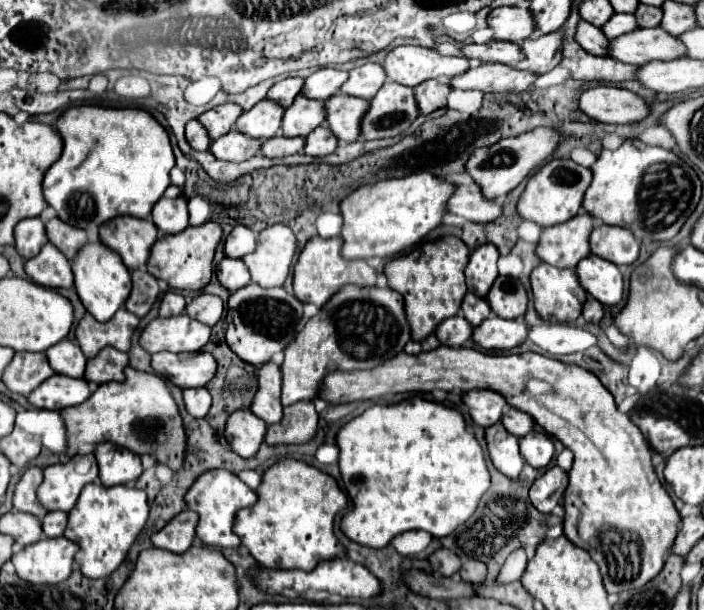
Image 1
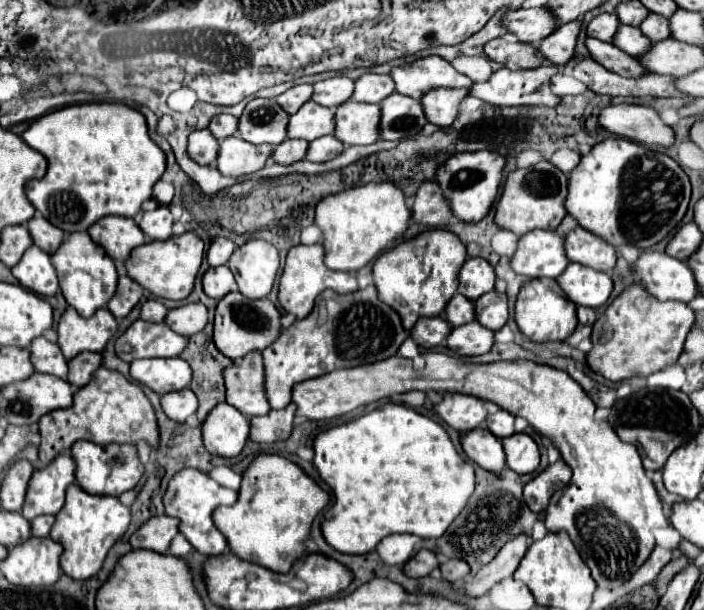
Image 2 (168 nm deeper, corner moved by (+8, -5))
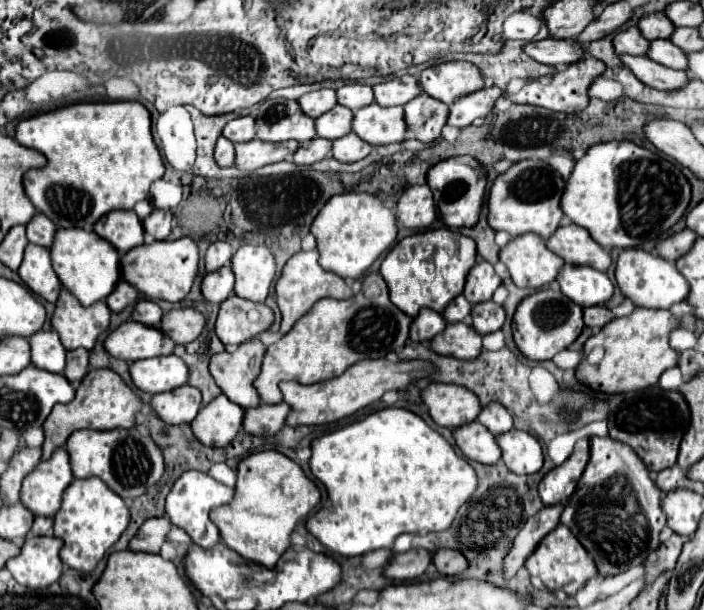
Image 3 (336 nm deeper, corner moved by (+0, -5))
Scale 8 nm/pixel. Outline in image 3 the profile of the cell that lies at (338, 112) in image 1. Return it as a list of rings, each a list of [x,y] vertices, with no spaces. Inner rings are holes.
[[[374,102],[354,114],[352,130],[372,146],[402,142],[406,138],[406,120],[402,118],[402,106],[384,108]]]

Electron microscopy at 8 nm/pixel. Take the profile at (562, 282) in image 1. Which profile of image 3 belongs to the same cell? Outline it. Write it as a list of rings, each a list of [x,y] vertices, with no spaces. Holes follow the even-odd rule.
[[[538,290],[530,296],[526,296],[512,320],[512,338],[516,348],[532,362],[544,362],[552,360],[558,352],[566,350],[582,332],[582,308],[574,302],[570,302],[562,292],[558,290]]]

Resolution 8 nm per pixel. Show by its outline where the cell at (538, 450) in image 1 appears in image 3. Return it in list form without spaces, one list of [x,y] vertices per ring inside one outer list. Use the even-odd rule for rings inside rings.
[[[524,430],[500,434],[496,444],[502,450],[502,462],[514,474],[534,474],[542,468],[542,446],[536,436]]]

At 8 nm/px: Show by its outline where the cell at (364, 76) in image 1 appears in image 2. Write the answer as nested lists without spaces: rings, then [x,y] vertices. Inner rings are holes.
[[[366,72],[354,82],[354,102],[374,102],[380,104],[388,94],[394,92],[394,82],[386,74]]]

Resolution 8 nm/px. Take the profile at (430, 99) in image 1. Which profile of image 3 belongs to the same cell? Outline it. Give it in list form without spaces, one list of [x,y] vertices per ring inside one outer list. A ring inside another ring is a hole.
[[[496,86],[490,88],[482,88],[474,94],[462,96],[458,98],[452,106],[450,106],[450,116],[448,116],[448,126],[456,126],[456,128],[466,128],[470,124],[474,124],[474,120],[478,118],[486,118],[496,100],[502,96],[504,92],[498,90]]]

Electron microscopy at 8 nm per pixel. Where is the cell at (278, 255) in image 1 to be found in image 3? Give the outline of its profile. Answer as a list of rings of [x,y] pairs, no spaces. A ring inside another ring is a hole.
[[[240,246],[230,260],[236,276],[234,294],[252,302],[264,302],[274,280],[276,262],[266,246]]]

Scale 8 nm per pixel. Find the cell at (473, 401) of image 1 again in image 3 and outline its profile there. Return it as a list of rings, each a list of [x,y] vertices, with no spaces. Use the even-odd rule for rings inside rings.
[[[432,382],[420,392],[420,396],[428,408],[430,418],[438,426],[446,428],[458,428],[462,424],[468,424],[476,420],[482,410],[478,398],[464,386]]]

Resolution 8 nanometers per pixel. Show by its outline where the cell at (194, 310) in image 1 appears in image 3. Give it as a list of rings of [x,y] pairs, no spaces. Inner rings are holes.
[[[178,308],[170,310],[162,316],[160,330],[172,338],[176,344],[188,344],[196,340],[204,328],[204,316],[194,308]]]

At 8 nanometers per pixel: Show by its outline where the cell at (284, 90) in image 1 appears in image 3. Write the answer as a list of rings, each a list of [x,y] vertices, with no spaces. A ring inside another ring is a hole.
[[[316,90],[316,92],[310,92],[310,94],[304,94],[298,104],[302,106],[302,110],[306,110],[308,116],[312,118],[318,118],[318,114],[326,114],[326,110],[332,110],[338,100],[336,100],[336,90]]]

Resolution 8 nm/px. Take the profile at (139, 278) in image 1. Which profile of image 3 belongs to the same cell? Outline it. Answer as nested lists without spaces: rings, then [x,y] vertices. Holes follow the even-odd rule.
[[[120,280],[118,286],[114,288],[114,292],[110,294],[110,298],[106,298],[106,304],[112,312],[122,312],[128,304],[134,304],[136,300],[138,300],[138,294],[136,294],[134,286]]]

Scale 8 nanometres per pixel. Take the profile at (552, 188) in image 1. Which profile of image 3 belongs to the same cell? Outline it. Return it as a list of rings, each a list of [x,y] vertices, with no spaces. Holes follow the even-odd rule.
[[[520,160],[492,182],[488,194],[488,224],[490,228],[504,230],[510,236],[532,232],[546,240],[560,226],[562,192],[564,180],[554,168],[550,168],[542,160]]]

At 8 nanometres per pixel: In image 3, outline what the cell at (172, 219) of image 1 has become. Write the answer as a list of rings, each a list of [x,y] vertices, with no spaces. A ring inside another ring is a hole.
[[[154,208],[148,218],[142,220],[144,232],[154,236],[154,240],[166,240],[172,232],[172,212],[170,210],[158,210]]]

